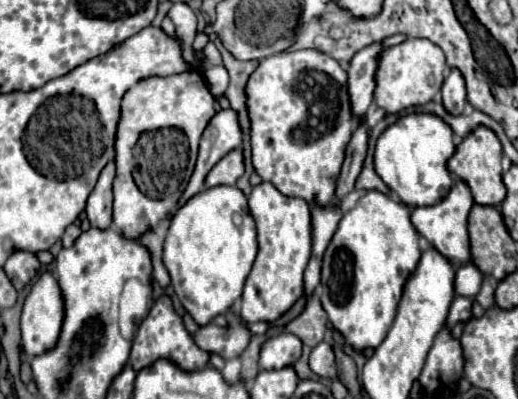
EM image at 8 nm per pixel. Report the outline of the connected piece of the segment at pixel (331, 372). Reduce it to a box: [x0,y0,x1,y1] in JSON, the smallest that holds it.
[309,341,337,379]

